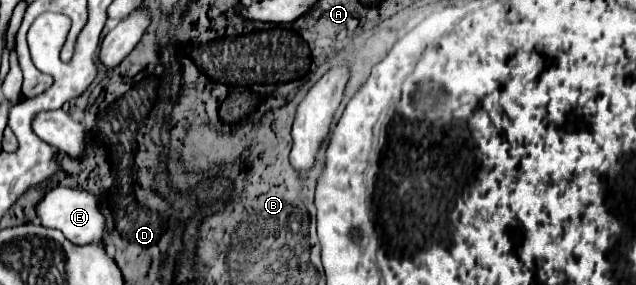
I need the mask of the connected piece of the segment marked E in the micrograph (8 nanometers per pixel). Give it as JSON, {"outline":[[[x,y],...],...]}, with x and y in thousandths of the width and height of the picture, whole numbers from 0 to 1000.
{"outline":[[[88,653],[63,702],[63,716],[57,723],[57,744],[60,744],[60,765],[63,765],[66,793],[88,800],[88,807],[101,814],[101,828],[110,849],[145,856],[145,849],[160,849],[164,842],[167,765],[164,765],[160,737],[157,737],[157,716],[154,716],[151,688],[145,674]]]}

